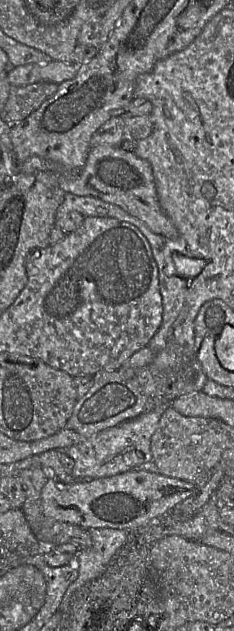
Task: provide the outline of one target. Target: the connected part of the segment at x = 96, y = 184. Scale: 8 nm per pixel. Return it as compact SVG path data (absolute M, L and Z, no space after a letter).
M111 145L91 148L81 172L78 175L59 174L59 186L66 194L92 196L117 205L143 221L156 234L169 239L179 236L177 228L160 206L150 163L132 151Z

